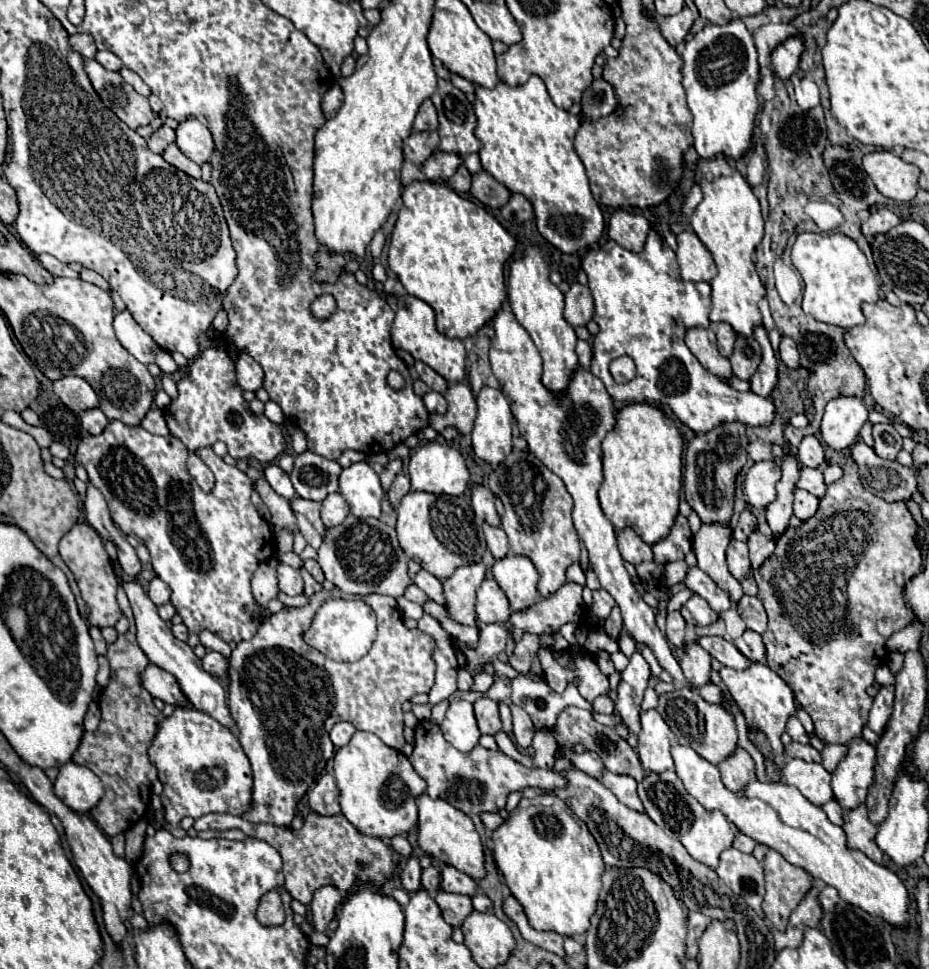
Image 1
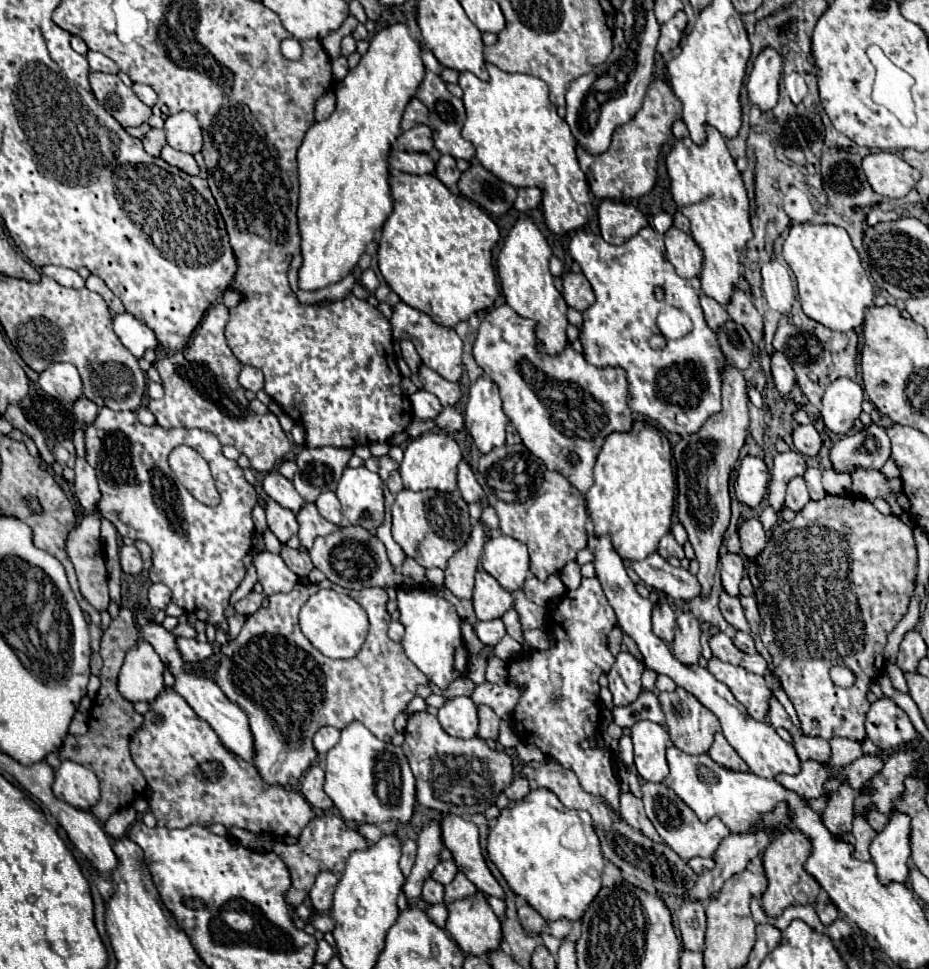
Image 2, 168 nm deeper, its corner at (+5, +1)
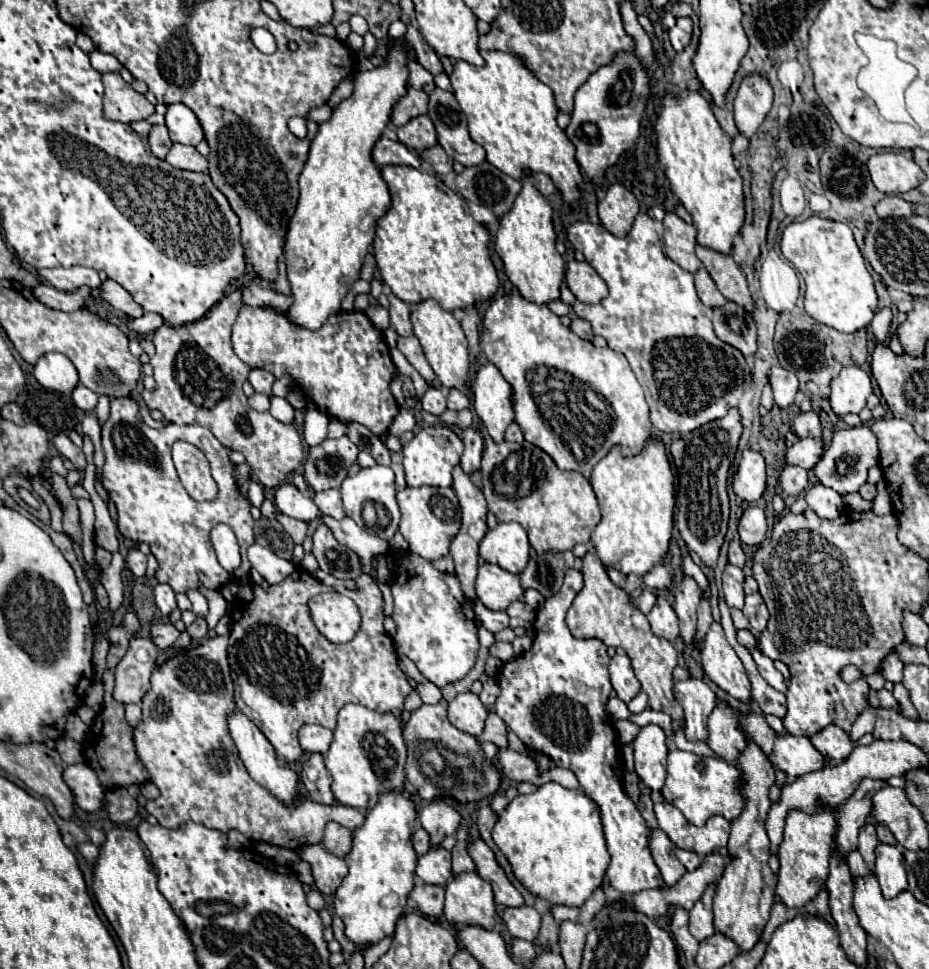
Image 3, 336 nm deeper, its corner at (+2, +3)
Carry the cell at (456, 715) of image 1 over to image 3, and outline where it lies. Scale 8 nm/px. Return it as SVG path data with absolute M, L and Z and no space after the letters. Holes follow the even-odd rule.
M473 692L459 694L449 702L449 720L455 728L479 738L487 718L487 708Z

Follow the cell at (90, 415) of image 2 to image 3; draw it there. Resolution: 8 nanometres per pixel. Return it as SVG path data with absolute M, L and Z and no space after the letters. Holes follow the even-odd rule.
M81 384L73 390L71 398L73 398L75 406L77 406L77 408L81 408L81 410L85 410L85 412L89 412L89 410L93 410L93 408L97 406L97 394L95 394L93 390L89 390L89 388L85 388L85 386L81 386Z

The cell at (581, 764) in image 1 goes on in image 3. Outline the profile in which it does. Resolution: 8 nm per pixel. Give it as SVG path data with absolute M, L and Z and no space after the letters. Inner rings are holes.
M573 568L567 570L561 592L545 600L537 610L533 646L515 662L501 668L497 676L499 696L487 708L495 712L529 750L541 752L557 766L571 770L579 778L583 792L599 804L611 854L607 868L611 886L621 894L663 888L661 872L649 848L649 828L621 784L621 752L615 742L615 726L605 712L613 690L607 672L607 646L597 640L577 640L565 626L565 612L581 590L581 582L581 572Z

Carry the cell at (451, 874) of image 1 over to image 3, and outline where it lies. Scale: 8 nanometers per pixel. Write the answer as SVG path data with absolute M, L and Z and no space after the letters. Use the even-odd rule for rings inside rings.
M435 846L427 854L419 856L417 876L425 884L445 886L445 882L449 882L449 878L453 876L453 872L451 872L451 852L445 850L443 846Z

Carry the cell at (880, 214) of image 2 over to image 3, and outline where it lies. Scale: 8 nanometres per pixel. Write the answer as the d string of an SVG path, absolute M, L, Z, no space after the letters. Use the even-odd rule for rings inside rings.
M885 196L875 206L875 210L877 210L877 214L881 218L885 218L885 216L909 216L909 214L913 214L911 204L905 202L903 198L899 198L899 196Z

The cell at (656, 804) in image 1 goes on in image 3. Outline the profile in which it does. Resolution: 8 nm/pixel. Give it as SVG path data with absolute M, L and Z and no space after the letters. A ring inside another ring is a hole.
M651 792L651 798L655 804L659 828L671 838L677 848L691 850L703 856L725 848L725 842L729 840L729 820L725 820L723 816L711 816L705 826L697 828L685 822L683 814L661 798L661 792Z

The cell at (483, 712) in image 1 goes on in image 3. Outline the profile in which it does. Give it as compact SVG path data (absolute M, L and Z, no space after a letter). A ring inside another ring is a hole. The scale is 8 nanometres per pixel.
M493 712L487 716L485 730L481 734L481 742L493 742L497 748L507 748L507 726Z

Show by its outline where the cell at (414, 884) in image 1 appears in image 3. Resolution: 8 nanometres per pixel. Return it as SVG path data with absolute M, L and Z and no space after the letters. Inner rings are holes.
M417 828L415 834L413 834L413 848L417 852L417 856L425 854L425 850L431 848L431 840L429 840L429 834L425 828Z

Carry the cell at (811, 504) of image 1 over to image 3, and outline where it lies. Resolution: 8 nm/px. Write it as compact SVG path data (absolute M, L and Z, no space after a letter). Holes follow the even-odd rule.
M787 464L779 476L779 484L787 496L799 496L807 486L807 470Z

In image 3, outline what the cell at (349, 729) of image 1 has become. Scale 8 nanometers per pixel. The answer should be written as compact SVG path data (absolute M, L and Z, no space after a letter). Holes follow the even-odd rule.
M305 724L299 728L299 744L305 752L319 752L325 756L331 740L333 740L333 732L323 726Z

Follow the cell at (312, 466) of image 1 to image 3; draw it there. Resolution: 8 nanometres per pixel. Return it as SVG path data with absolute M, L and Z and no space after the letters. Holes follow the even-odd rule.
M345 436L325 438L319 446L309 450L305 460L305 480L315 490L339 488L347 470L357 462L359 448Z

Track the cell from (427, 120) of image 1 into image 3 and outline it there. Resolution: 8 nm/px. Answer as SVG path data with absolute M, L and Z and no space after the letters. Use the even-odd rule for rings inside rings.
M407 86L407 94L391 110L391 124L403 126L405 122L409 122L409 118L415 118L417 114L425 112L427 112L427 94L423 90Z

